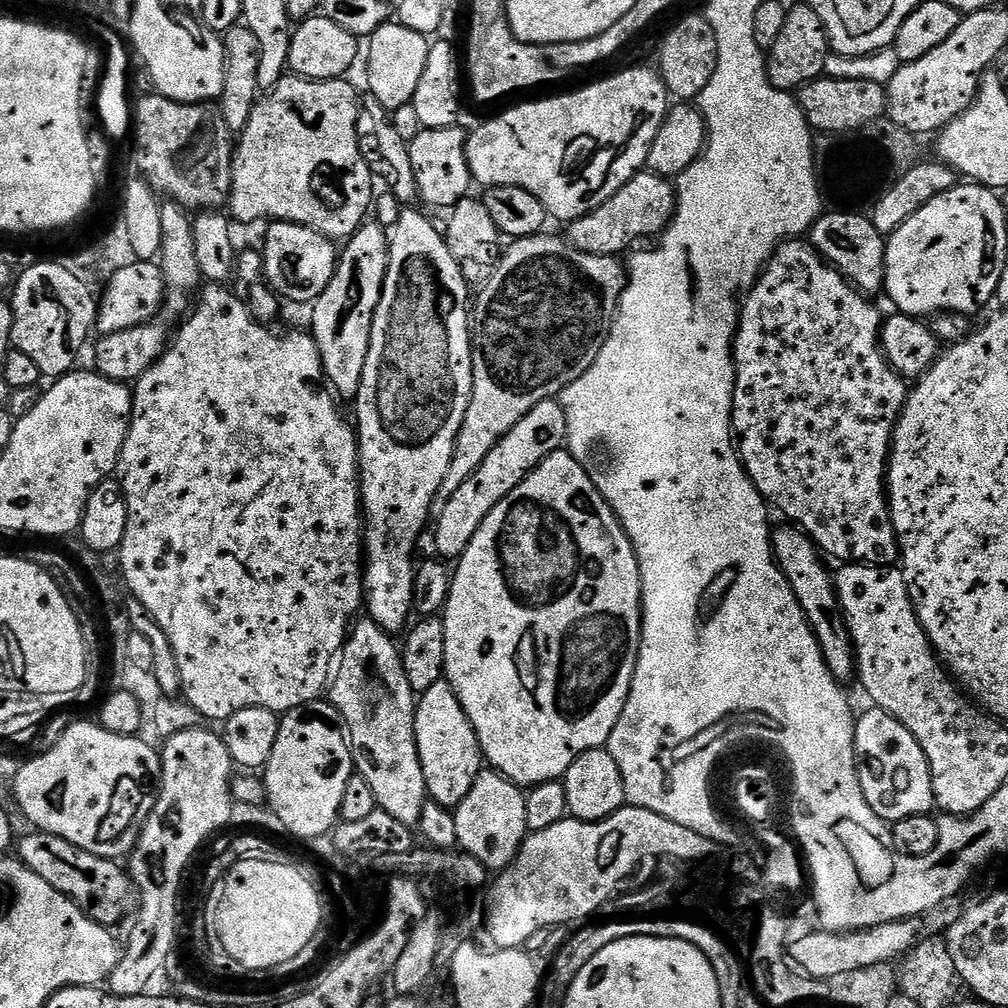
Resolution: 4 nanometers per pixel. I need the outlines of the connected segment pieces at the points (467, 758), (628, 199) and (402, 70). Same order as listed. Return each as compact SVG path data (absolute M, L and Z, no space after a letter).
M447 679L434 682L430 690L419 693L416 705L416 745L422 762L422 774L426 778L430 800L441 807L455 810L474 786L475 778L482 769L482 753L470 718L462 710L454 690Z
M641 170L636 173L618 194L614 194L602 206L590 214L571 221L567 225L566 239L578 250L586 254L599 256L621 255L623 248L631 249L635 240L644 240L647 236L659 237L672 222L676 212L676 190L671 179L657 176L655 172Z
M389 22L367 37L366 44L368 44L367 91L387 110L411 104L418 90L418 82L422 82L422 70L426 70L429 37L405 28L399 22Z

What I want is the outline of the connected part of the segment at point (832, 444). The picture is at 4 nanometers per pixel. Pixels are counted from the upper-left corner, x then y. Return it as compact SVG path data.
M800 238L784 241L764 265L759 280L743 297L738 312L736 338L732 342L732 361L736 364L736 381L732 395L732 430L738 441L738 455L744 471L751 478L753 486L773 509L781 508L789 516L793 525L807 532L825 557L850 564L870 564L892 566L899 561L900 543L896 541L896 531L892 525L892 514L888 511L886 495L886 473L888 453L892 450L892 431L904 403L908 401L909 385L889 366L880 351L880 330L882 315L871 304L865 293L857 292L811 243Z

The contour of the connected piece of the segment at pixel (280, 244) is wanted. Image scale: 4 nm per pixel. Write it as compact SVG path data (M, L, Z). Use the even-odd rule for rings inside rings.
M272 222L267 228L262 255L264 273L268 283L272 285L272 291L285 301L293 300L296 304L311 305L322 294L322 290L330 286L330 278L334 278L338 259L337 245L327 236L304 228L301 224Z

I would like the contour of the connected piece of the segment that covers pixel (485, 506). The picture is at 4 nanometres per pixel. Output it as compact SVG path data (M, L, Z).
M555 399L543 400L497 442L486 462L482 462L482 466L478 466L478 470L474 470L474 474L470 474L470 478L466 478L466 482L462 482L462 486L458 486L458 490L443 503L444 510L434 520L435 555L448 562L459 561L466 546L470 546L470 538L478 534L478 526L482 526L490 510L494 510L494 506L498 506L506 494L513 492L547 456L561 451L565 444L564 411Z

